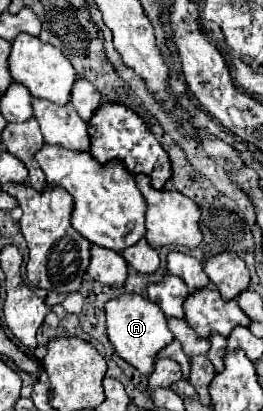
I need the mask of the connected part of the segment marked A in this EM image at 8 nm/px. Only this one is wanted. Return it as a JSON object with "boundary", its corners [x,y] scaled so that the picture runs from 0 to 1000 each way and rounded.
{"boundary":[[[521,713],[460,718],[399,742],[407,762],[407,820],[437,844],[437,859],[506,888],[536,912],[574,912],[589,898],[589,864],[635,844],[665,820],[635,796],[635,771],[597,742]]]}

